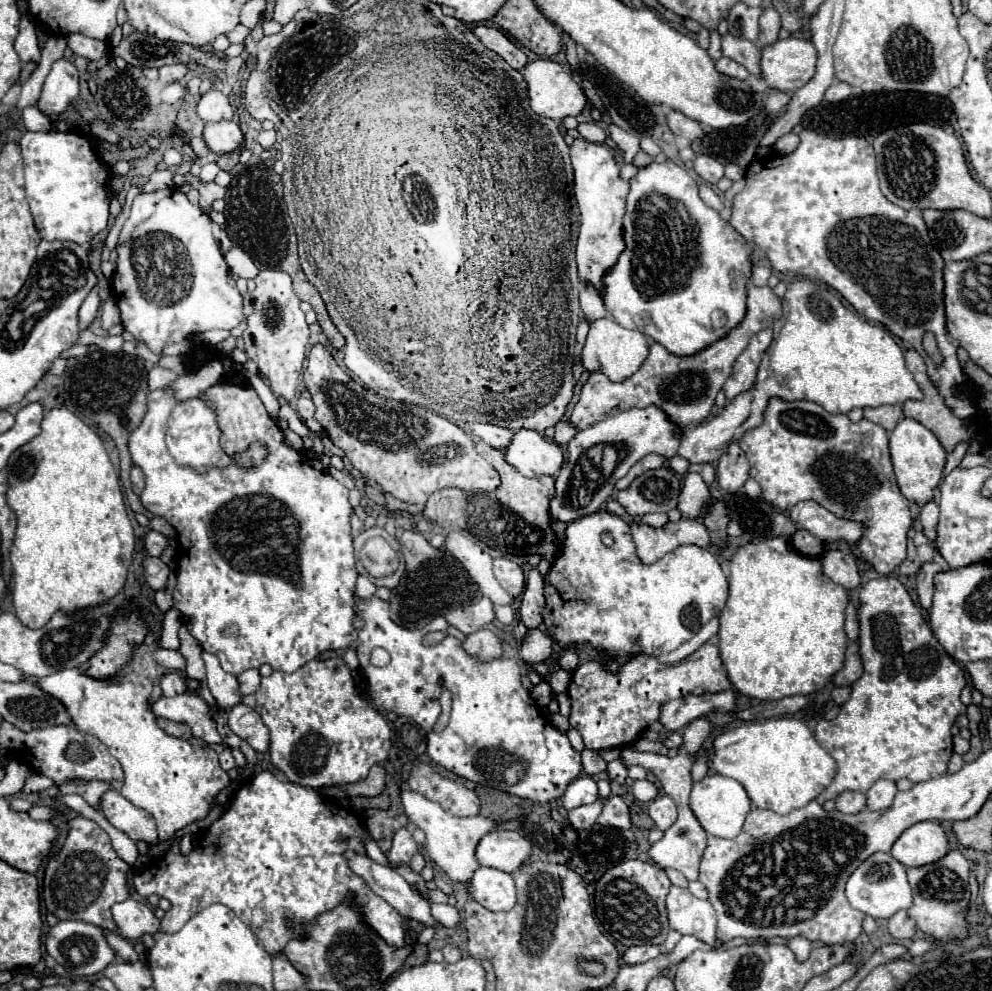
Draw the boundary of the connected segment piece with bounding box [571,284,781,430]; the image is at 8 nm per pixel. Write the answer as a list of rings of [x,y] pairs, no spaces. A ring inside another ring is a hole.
[[[749,284],[747,286],[747,316],[723,340],[715,342],[713,346],[705,348],[703,352],[695,356],[675,356],[667,352],[661,344],[651,344],[649,356],[643,362],[643,366],[625,382],[609,382],[605,374],[591,374],[581,390],[577,406],[571,412],[571,422],[579,430],[585,430],[593,426],[593,422],[599,422],[601,418],[607,418],[615,412],[629,410],[629,408],[645,408],[649,404],[663,408],[667,416],[681,428],[687,426],[689,422],[695,422],[695,424],[703,422],[709,416],[711,406],[715,404],[715,396],[723,388],[725,378],[731,374],[733,362],[749,344],[749,338],[761,332],[763,328],[773,326],[777,318],[781,318],[781,298],[777,298],[769,286],[757,288]]]

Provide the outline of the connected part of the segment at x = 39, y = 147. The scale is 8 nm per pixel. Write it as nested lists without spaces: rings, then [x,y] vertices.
[[[25,132],[21,142],[23,164],[25,164],[25,192],[35,218],[35,226],[43,240],[71,240],[87,246],[95,234],[107,228],[109,220],[109,192],[107,192],[107,170],[97,160],[87,138],[73,132]]]

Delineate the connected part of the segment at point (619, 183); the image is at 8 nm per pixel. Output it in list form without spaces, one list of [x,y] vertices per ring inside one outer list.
[[[583,138],[575,140],[569,148],[573,174],[575,174],[575,198],[581,214],[581,228],[577,238],[577,268],[579,278],[585,284],[595,286],[599,296],[603,296],[603,278],[617,264],[625,250],[623,240],[623,214],[625,200],[629,194],[629,182],[619,176],[619,164],[603,144],[593,144]]]

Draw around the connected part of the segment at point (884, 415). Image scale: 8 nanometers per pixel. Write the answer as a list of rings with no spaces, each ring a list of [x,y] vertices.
[[[879,406],[879,408],[865,408],[865,418],[883,426],[887,432],[891,432],[897,422],[903,418],[903,406]]]

